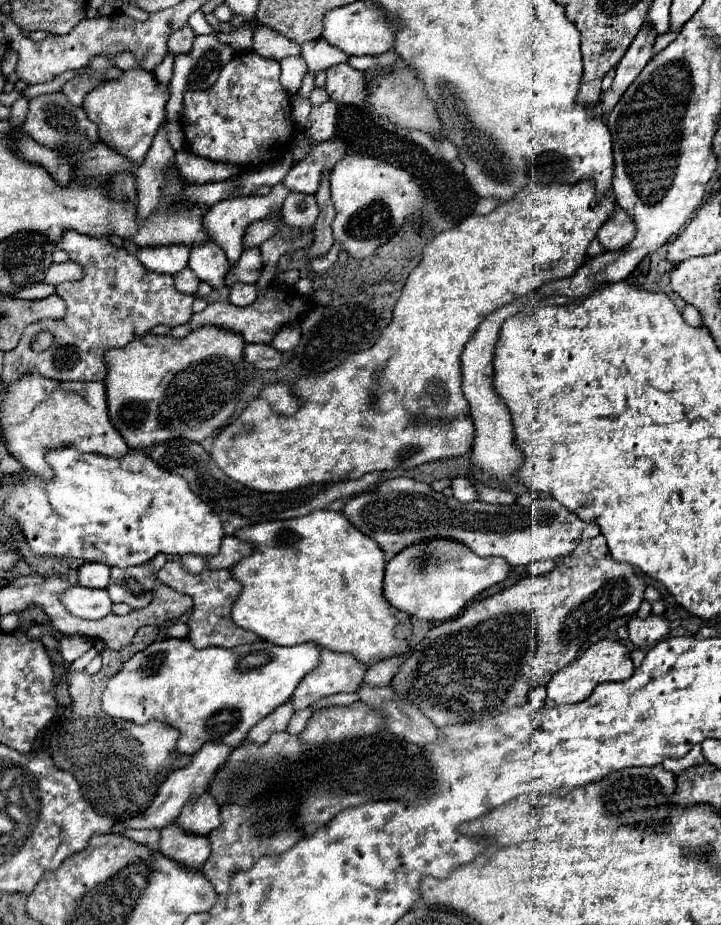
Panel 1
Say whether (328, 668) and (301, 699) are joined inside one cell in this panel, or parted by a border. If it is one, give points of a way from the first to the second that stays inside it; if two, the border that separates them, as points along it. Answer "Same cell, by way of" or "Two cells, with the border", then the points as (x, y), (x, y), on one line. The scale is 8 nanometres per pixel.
Same cell, by way of (306, 699)

